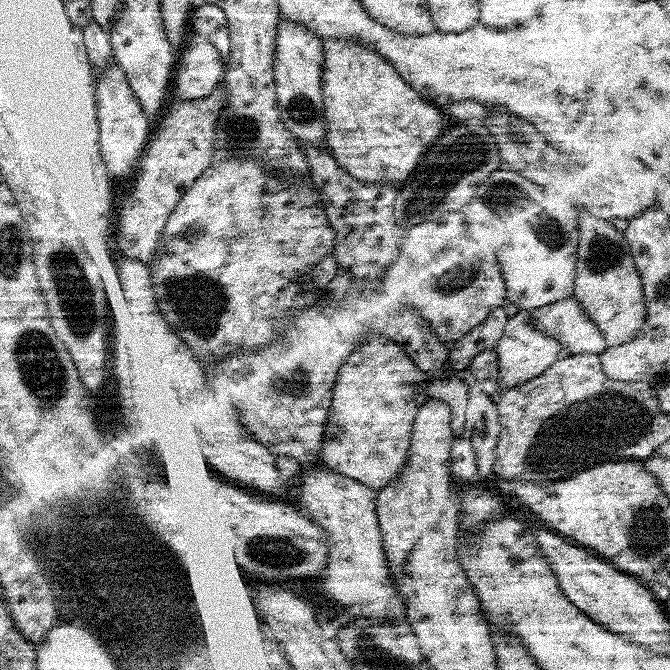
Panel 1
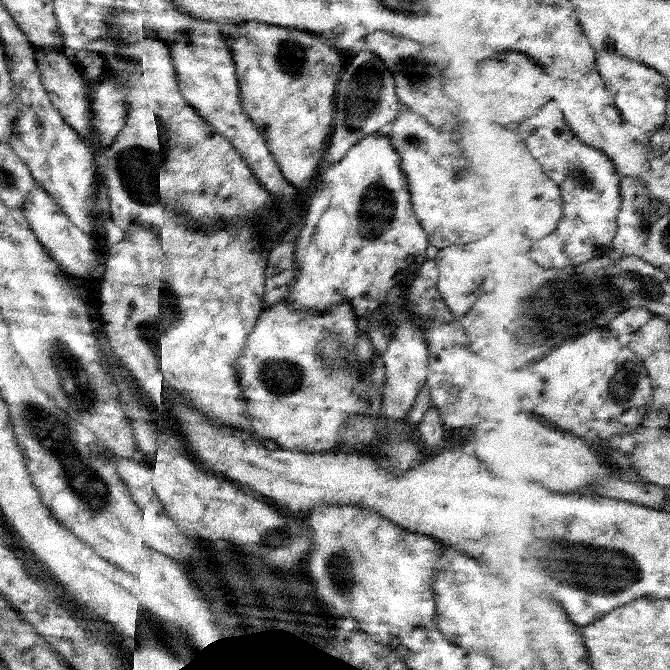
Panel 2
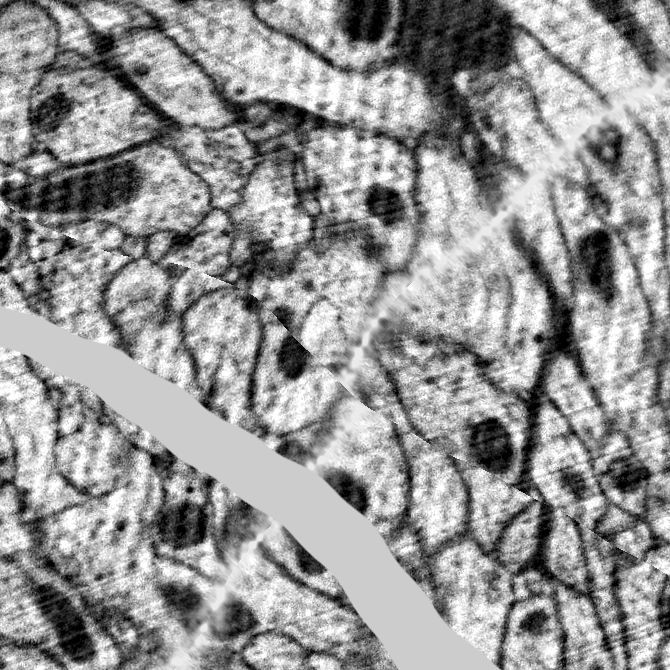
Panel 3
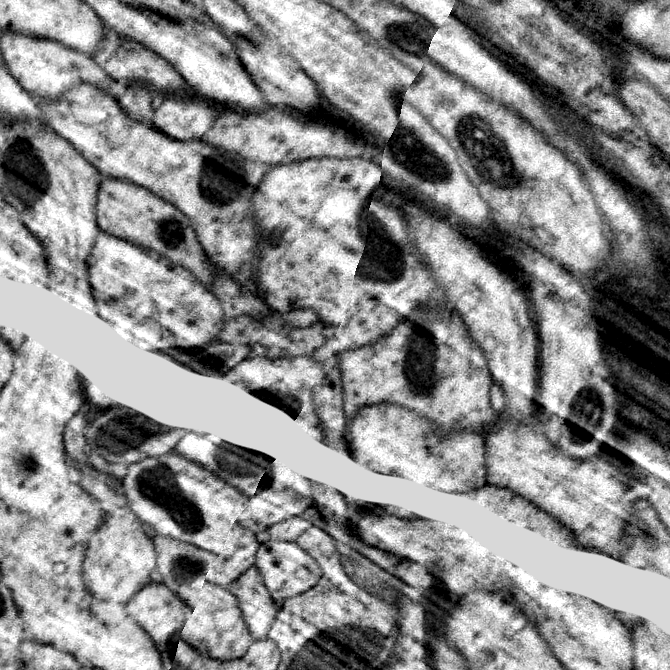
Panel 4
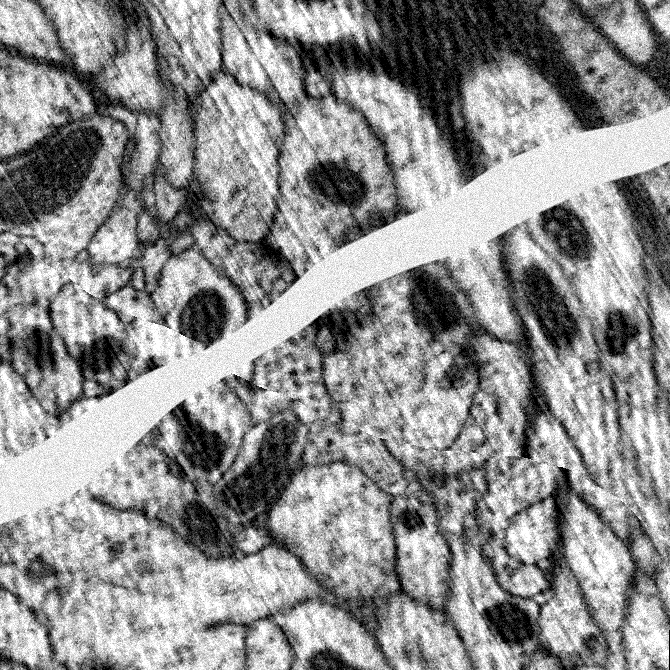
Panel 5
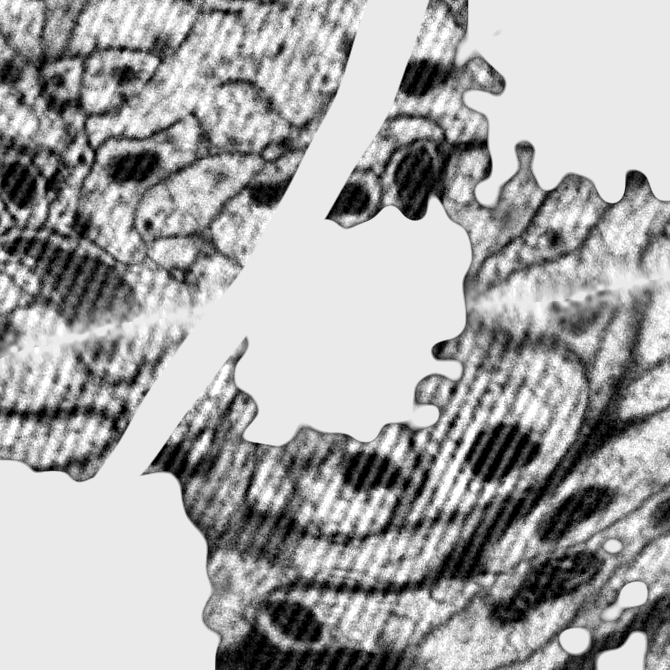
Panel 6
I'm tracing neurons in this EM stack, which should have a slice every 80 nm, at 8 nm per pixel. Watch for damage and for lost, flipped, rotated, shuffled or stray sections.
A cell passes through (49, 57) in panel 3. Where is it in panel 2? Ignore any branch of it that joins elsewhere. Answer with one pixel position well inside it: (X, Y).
(663, 459)

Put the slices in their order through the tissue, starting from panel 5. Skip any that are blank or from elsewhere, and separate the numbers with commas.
5, 1, 4, 6, 2, 3

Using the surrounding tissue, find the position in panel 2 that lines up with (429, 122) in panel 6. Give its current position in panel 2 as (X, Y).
(378, 37)

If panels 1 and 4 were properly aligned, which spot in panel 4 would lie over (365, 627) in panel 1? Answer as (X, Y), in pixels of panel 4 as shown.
(624, 518)

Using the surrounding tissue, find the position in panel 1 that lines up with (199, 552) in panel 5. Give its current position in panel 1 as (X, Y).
(519, 106)

